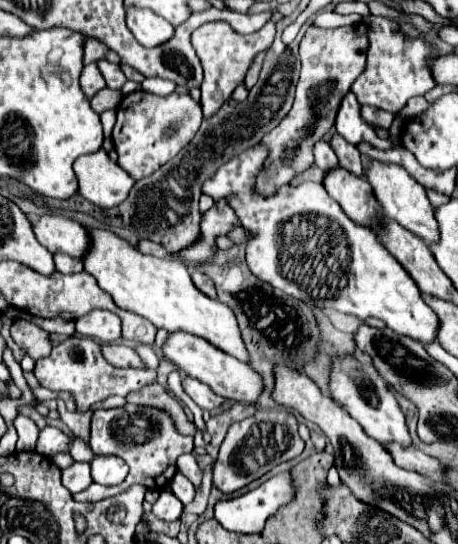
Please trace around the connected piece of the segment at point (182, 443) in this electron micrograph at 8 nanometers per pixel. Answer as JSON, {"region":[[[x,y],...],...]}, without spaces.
{"region":[[[125,404],[123,408],[113,410],[95,410],[93,418],[99,418],[99,426],[91,430],[91,450],[95,454],[113,454],[121,456],[129,466],[129,476],[123,484],[105,488],[89,486],[87,490],[75,494],[77,502],[99,502],[99,498],[115,496],[131,484],[143,484],[149,490],[161,490],[175,476],[175,462],[181,454],[193,450],[193,436],[183,436],[177,432],[175,422],[165,410],[153,410],[147,406]]]}

